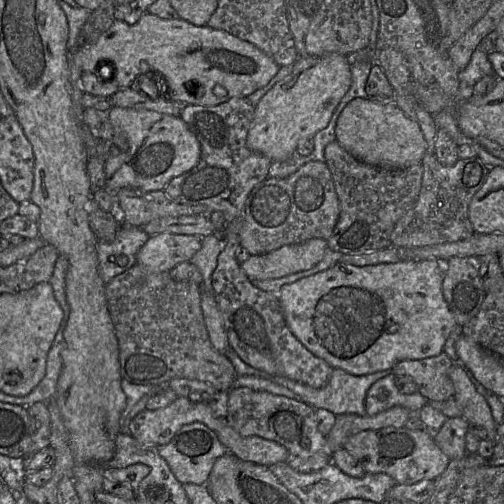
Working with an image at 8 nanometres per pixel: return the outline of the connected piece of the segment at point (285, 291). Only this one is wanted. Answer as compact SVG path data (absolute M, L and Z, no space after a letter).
M444 260L368 266L338 263L283 285L279 302L292 334L331 367L353 375L389 370L399 361L443 352L457 322L442 292Z

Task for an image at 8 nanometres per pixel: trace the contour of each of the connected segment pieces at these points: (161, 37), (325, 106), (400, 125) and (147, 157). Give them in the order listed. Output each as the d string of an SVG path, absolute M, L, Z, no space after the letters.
M149 12L144 13L134 24L129 24L124 20L115 19L112 25L95 42L81 47L76 54L76 62L81 68L82 72L98 71L100 65L106 61L110 63L113 69L106 67L105 69L101 70L101 73L108 78L110 73L113 72L111 79L114 80L120 88L130 87L137 84L138 82L143 84L144 81L149 81L152 78L156 78L160 83L159 77L156 76L156 74L159 74L159 76L163 78L166 85L166 87L165 85L160 85L160 87L163 87L164 92L162 97L182 104L195 104L204 106L216 106L233 97L248 97L256 90L266 86L280 70L280 66L271 57L262 52L256 46L247 41L241 40L224 30L214 29L207 25L196 26L181 18L163 19Z
M347 55L299 56L291 73L276 83L255 107L247 146L271 161L284 161L296 153L299 142L324 129L351 85L351 63Z
M365 98L351 100L341 112L336 124L336 141L357 160L384 169L405 169L421 163L427 153L427 143L419 125L395 103L382 104Z
M111 107L107 116L113 128L119 128L128 141L127 151L121 151L111 143L110 153L105 158L105 188L112 193L125 187L164 190L173 178L191 170L200 160L200 142L179 116L122 107Z

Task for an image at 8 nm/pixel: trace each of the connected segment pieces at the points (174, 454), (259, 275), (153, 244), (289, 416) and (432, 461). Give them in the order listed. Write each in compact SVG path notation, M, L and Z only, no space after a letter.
M201 422L181 427L171 441L158 448L159 454L168 463L176 479L182 484L206 484L215 461L228 451L219 441L216 433Z
M312 238L266 254L250 255L241 267L249 280L277 279L313 268L322 260L327 247L327 240Z
M163 232L151 235L139 249L137 263L154 272L170 272L182 262L190 261L200 250L202 237Z
M240 387L229 390L226 421L241 436L258 436L284 446L288 451L286 463L298 472L311 473L331 462L327 436L317 428L315 411L301 400Z
M406 426L364 430L350 436L343 447L360 461L366 473L385 473L396 484L403 485L435 480L450 462L427 431L411 430Z

